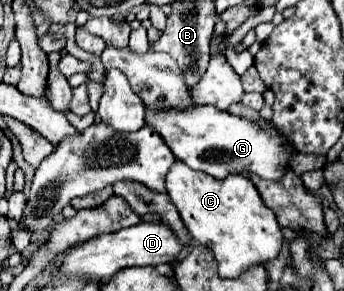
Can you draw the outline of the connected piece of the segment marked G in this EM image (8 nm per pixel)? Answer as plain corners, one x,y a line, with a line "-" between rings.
193,106
185,110
145,110
147,126
155,128
171,152
193,170
203,170
215,178
229,174
257,174
265,180
281,180
291,168
291,158
297,150
281,136
271,120
251,122
213,106

